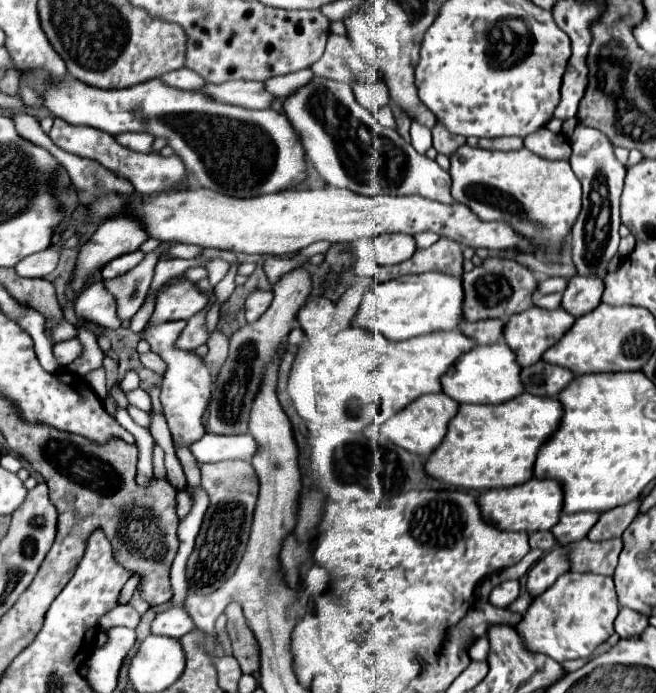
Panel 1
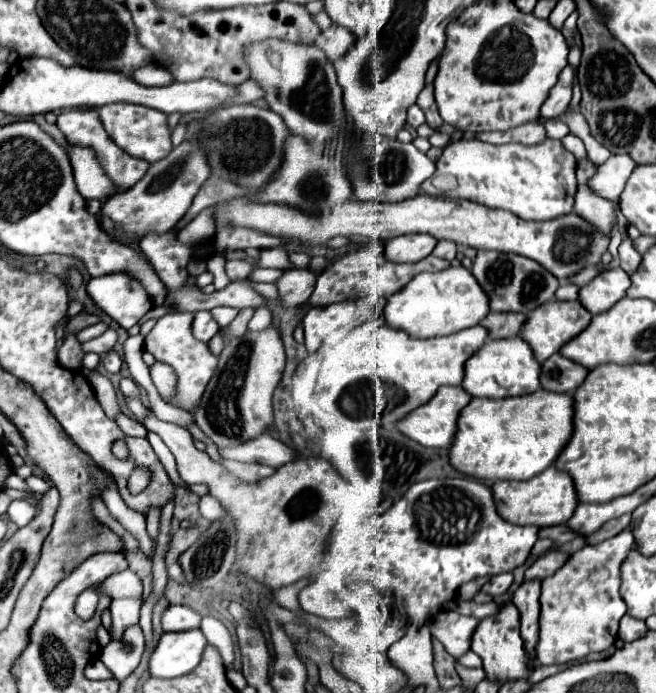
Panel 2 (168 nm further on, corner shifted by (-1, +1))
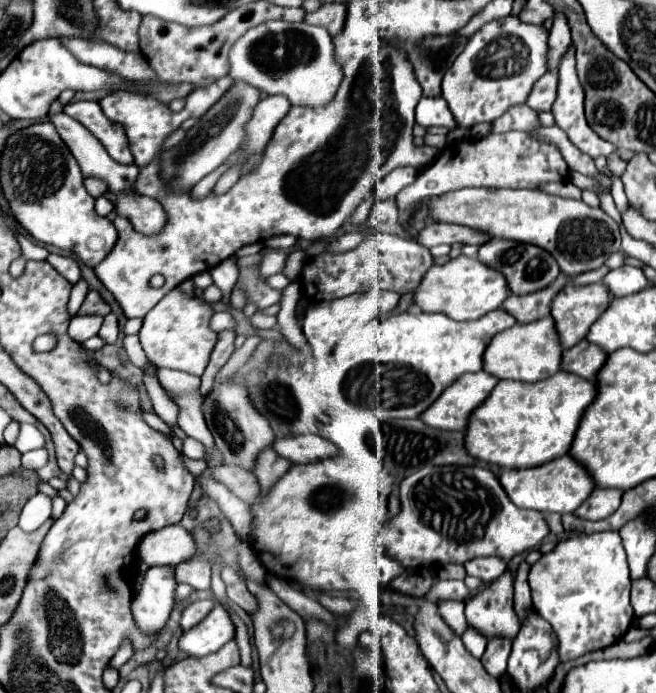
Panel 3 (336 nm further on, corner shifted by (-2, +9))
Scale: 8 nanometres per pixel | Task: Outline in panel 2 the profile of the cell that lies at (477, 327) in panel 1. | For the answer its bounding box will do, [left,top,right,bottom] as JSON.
[480,312,526,338]

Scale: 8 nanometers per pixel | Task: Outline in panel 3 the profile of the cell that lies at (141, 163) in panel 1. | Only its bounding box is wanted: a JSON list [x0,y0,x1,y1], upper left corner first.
[65,102,131,164]

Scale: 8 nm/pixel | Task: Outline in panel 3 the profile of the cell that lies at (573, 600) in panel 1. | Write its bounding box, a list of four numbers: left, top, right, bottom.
[529,532,633,660]

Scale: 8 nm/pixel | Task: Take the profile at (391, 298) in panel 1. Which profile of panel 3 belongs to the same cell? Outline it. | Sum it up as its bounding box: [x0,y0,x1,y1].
[415,256,509,320]

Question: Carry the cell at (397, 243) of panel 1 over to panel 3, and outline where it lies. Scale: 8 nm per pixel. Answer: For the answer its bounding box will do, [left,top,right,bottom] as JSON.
[417,222,491,248]

